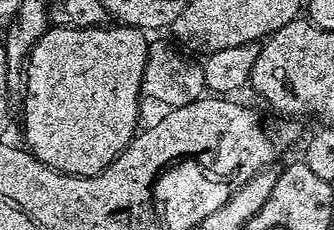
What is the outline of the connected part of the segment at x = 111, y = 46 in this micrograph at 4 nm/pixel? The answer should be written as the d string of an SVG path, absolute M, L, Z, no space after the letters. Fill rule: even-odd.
M103 25L101 27L60 27L51 26L50 30L36 41L29 59L26 61L26 93L21 100L22 127L26 130L25 146L31 155L37 157L44 165L56 169L65 175L95 175L105 169L115 157L134 140L140 124L138 119L138 102L140 101L141 81L144 79L145 63L149 59L150 43L147 32L137 27L125 25Z

